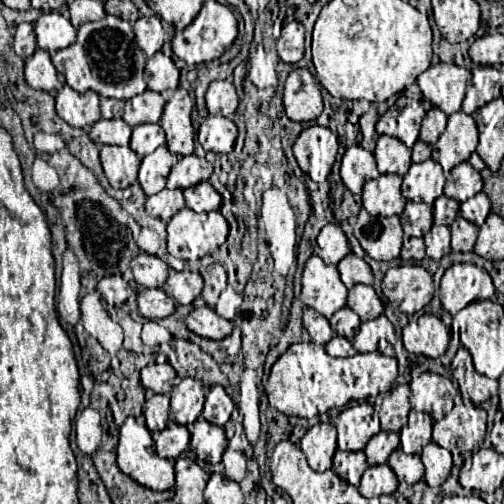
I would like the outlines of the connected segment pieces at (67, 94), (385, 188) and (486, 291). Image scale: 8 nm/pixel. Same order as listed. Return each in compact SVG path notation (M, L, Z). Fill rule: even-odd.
M65 85L57 93L57 113L73 127L91 127L97 119L101 119L99 95L95 91L79 93Z
M379 175L363 185L363 209L373 217L401 215L405 207L405 197L401 195L399 175Z
M473 263L451 265L440 281L439 295L443 309L455 315L471 301L493 299L495 287L489 273Z

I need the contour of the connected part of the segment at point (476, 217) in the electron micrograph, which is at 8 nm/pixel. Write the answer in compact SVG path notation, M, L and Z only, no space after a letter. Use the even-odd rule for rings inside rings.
M477 193L473 199L467 199L465 203L461 203L461 209L459 209L461 217L475 223L477 227L481 227L485 223L489 211L491 211L491 201L485 193Z

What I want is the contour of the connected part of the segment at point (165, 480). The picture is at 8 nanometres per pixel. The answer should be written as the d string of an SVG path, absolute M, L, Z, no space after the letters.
M144 415L125 419L125 423L121 427L121 433L119 433L117 465L125 475L129 475L137 483L141 483L141 485L145 485L145 487L149 487L153 491L169 491L169 489L175 487L173 463L169 459L161 459L155 453L155 441L153 441L153 437L151 437L151 433L147 429Z

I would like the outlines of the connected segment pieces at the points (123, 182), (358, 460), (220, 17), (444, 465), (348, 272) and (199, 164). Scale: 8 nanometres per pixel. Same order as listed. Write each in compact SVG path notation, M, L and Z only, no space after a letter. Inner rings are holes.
M103 145L101 163L103 163L103 171L113 189L125 189L137 181L137 171L139 171L141 159L129 147Z
M337 451L333 457L333 471L351 485L359 485L359 479L365 469L367 469L367 461L363 451L355 451L355 453Z
M205 1L199 15L195 17L195 21L173 37L171 47L179 59L183 59L189 67L193 67L221 57L225 53L225 49L229 49L233 45L235 37L237 37L237 19L235 19L233 11L219 1Z
M429 443L423 447L423 465L425 465L425 481L431 487L439 487L451 473L453 459L449 451L443 447L437 447L437 443Z
M349 253L347 257L343 257L337 267L341 273L341 281L345 283L347 289L357 285L357 283L367 283L367 285L373 283L371 267L361 257L357 257L355 253Z
M187 155L173 165L169 177L167 177L167 189L187 189L201 181L207 181L213 173L213 165L207 159L201 159L197 155Z

